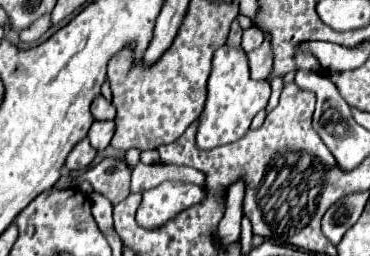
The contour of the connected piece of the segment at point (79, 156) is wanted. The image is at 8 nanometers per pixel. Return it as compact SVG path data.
M83 138L83 140L69 152L69 156L67 156L67 160L65 160L65 168L67 168L69 172L73 172L73 170L85 170L85 168L93 162L95 154L97 154L97 152L91 148L89 140Z

